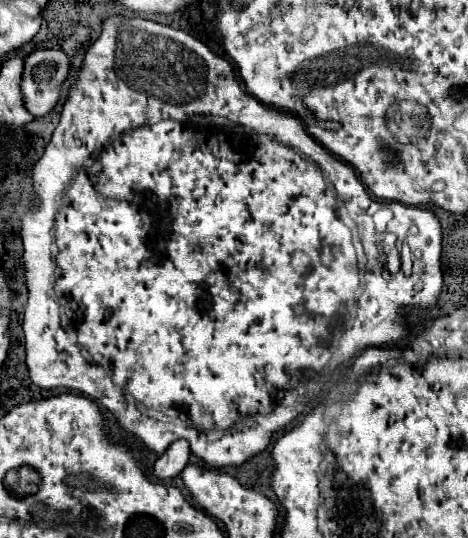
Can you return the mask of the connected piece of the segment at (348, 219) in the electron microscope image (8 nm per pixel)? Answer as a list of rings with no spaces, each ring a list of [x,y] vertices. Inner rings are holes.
[[[134,18],[134,20],[130,20],[130,22],[118,22],[118,20],[106,20],[106,22],[104,22],[104,28],[102,28],[102,34],[100,34],[100,38],[98,38],[98,40],[96,40],[96,42],[94,42],[94,44],[92,44],[92,46],[90,46],[90,48],[88,48],[88,52],[86,52],[86,56],[84,56],[84,60],[82,60],[82,66],[80,66],[80,68],[78,68],[78,72],[76,72],[76,76],[74,76],[74,78],[72,78],[72,84],[70,84],[70,90],[68,90],[68,98],[66,98],[66,102],[64,102],[64,106],[62,106],[62,112],[60,112],[60,124],[58,124],[58,126],[56,126],[56,130],[54,130],[54,134],[52,134],[52,138],[50,138],[50,142],[48,142],[48,146],[46,146],[46,150],[44,150],[44,156],[42,156],[42,158],[40,158],[40,160],[38,160],[38,162],[36,162],[36,166],[34,166],[34,168],[32,168],[32,184],[34,184],[34,190],[36,190],[36,198],[38,198],[38,204],[36,204],[36,208],[34,208],[34,214],[26,214],[26,216],[24,216],[24,218],[22,218],[22,230],[20,230],[20,234],[22,234],[22,242],[24,242],[24,270],[26,270],[26,272],[24,272],[24,278],[26,278],[26,286],[28,286],[28,304],[26,304],[26,310],[24,310],[24,322],[22,322],[22,328],[24,328],[24,338],[26,338],[26,366],[28,366],[28,376],[30,376],[30,380],[32,380],[32,382],[34,382],[34,384],[36,384],[36,386],[40,386],[40,388],[44,388],[44,390],[50,390],[50,388],[58,388],[58,386],[64,386],[64,388],[70,388],[70,390],[76,390],[76,392],[80,392],[80,394],[84,394],[84,396],[88,396],[88,398],[92,398],[92,400],[96,400],[96,402],[98,402],[98,404],[102,404],[102,406],[104,406],[104,408],[106,408],[106,410],[108,410],[108,412],[110,412],[110,414],[112,414],[112,416],[114,416],[114,418],[116,418],[116,422],[118,422],[118,426],[120,426],[120,428],[122,428],[122,430],[126,430],[126,432],[130,432],[130,434],[134,434],[134,436],[138,436],[138,438],[140,438],[140,440],[142,440],[142,442],[144,442],[144,444],[146,444],[146,448],[148,448],[148,450],[152,450],[152,452],[154,452],[154,454],[158,454],[158,456],[160,456],[160,454],[164,454],[164,452],[166,452],[166,448],[168,448],[168,446],[170,446],[170,444],[172,444],[172,442],[174,442],[174,440],[180,440],[180,438],[184,438],[184,440],[188,440],[188,444],[190,444],[190,452],[192,452],[192,454],[194,454],[194,456],[198,456],[198,458],[200,458],[200,460],[204,460],[204,462],[206,462],[206,464],[208,464],[208,466],[212,466],[212,468],[224,468],[224,466],[240,466],[240,464],[244,464],[244,462],[246,462],[246,460],[250,460],[250,458],[252,458],[252,456],[256,456],[256,454],[260,454],[260,452],[262,452],[262,450],[266,450],[266,448],[268,448],[268,444],[270,444],[270,440],[272,440],[272,434],[274,434],[274,432],[278,432],[278,431],[279,431],[279,430],[283,430],[283,429],[284,429],[284,428],[285,428],[285,427],[286,427],[286,426],[287,426],[287,425],[289,425],[289,424],[290,424],[290,423],[291,423],[291,422],[292,422],[292,421],[293,421],[293,420],[294,420],[294,419],[295,419],[295,418],[298,418],[298,416],[300,416],[300,414],[302,414],[302,412],[304,412],[304,410],[305,410],[305,408],[306,408],[306,406],[307,406],[307,399],[306,399],[306,398],[305,398],[305,394],[306,394],[306,392],[308,392],[308,390],[309,390],[309,392],[311,392],[311,394],[313,394],[313,395],[315,395],[315,396],[319,396],[319,395],[320,395],[320,394],[321,394],[321,393],[322,393],[322,387],[323,387],[323,386],[322,386],[322,383],[321,383],[321,382],[318,382],[318,381],[317,381],[317,380],[316,380],[316,376],[320,376],[320,372],[322,372],[322,370],[320,370],[320,368],[324,368],[324,364],[328,364],[328,360],[330,360],[330,367],[332,367],[332,374],[333,374],[333,373],[334,373],[334,372],[335,372],[335,371],[336,371],[336,370],[337,370],[337,369],[338,369],[338,368],[336,368],[336,369],[335,369],[335,370],[333,370],[333,362],[334,362],[334,360],[336,360],[336,366],[342,366],[342,365],[347,365],[347,364],[348,364],[348,363],[349,363],[349,362],[350,362],[350,361],[351,361],[351,360],[350,360],[350,358],[352,358],[352,356],[353,356],[353,357],[355,357],[355,356],[356,356],[356,354],[358,354],[358,353],[359,353],[359,352],[361,352],[361,351],[362,351],[362,348],[368,348],[368,346],[388,346],[388,344],[396,344],[396,342],[400,342],[400,340],[404,340],[404,338],[406,338],[406,336],[408,336],[408,320],[406,320],[406,318],[408,318],[408,308],[422,308],[422,310],[430,310],[430,308],[434,308],[434,306],[436,306],[436,302],[438,302],[438,296],[440,296],[440,290],[442,290],[442,286],[444,286],[444,276],[442,276],[442,264],[440,264],[440,256],[442,256],[442,228],[440,228],[440,222],[438,222],[438,218],[436,218],[436,214],[432,214],[432,212],[428,212],[428,210],[416,210],[416,208],[410,208],[410,206],[404,206],[404,204],[402,204],[402,203],[399,203],[399,202],[378,202],[378,200],[374,200],[374,198],[370,198],[370,196],[368,196],[368,192],[366,192],[366,190],[364,190],[364,186],[362,186],[362,182],[360,182],[360,178],[358,178],[358,176],[356,176],[356,172],[354,172],[354,168],[352,168],[352,166],[350,166],[350,164],[344,164],[344,162],[340,162],[340,160],[338,160],[338,158],[336,158],[336,156],[332,156],[332,154],[330,154],[330,152],[328,152],[328,150],[326,150],[326,148],[324,148],[324,146],[322,146],[322,144],[318,144],[318,142],[316,142],[316,140],[314,140],[314,138],[312,138],[312,136],[310,136],[310,134],[306,134],[306,130],[304,130],[304,126],[302,126],[302,122],[300,122],[300,118],[296,118],[296,116],[294,116],[294,114],[292,114],[292,112],[282,112],[282,110],[276,110],[276,108],[270,108],[270,106],[264,106],[264,104],[262,104],[262,102],[260,102],[260,100],[258,100],[258,98],[254,98],[254,96],[252,96],[252,94],[248,94],[248,92],[244,92],[244,90],[242,90],[242,86],[240,86],[240,82],[238,82],[238,78],[236,78],[236,76],[234,76],[234,68],[232,68],[232,64],[230,64],[230,62],[228,62],[228,60],[226,60],[226,58],[222,58],[222,56],[218,56],[218,54],[214,54],[214,52],[212,52],[212,50],[210,50],[210,48],[208,48],[208,46],[206,46],[206,44],[204,44],[204,42],[200,42],[200,40],[198,40],[198,38],[194,38],[194,36],[190,36],[190,34],[186,34],[186,32],[182,32],[182,30],[174,30],[174,28],[170,28],[170,26],[164,26],[164,24],[158,24],[158,22],[152,22],[152,20],[140,20],[140,18]],[[202,74],[204,74],[204,76],[206,76],[206,90],[204,90],[204,96],[202,96],[202,98],[200,98],[200,82],[202,82]],[[391,219],[392,219],[392,222],[390,222],[390,226],[394,226],[394,232],[396,232],[396,234],[398,234],[398,242],[404,242],[404,240],[406,240],[406,238],[408,238],[408,242],[410,242],[410,248],[412,248],[412,256],[414,256],[414,258],[416,258],[416,260],[414,260],[414,258],[412,258],[412,262],[414,262],[414,264],[412,264],[412,274],[410,274],[410,276],[408,276],[408,278],[406,278],[406,276],[404,276],[404,272],[402,272],[402,270],[400,270],[400,272],[398,272],[398,274],[394,274],[394,276],[390,276],[390,280],[388,280],[388,282],[386,282],[386,284],[376,284],[376,288],[372,288],[372,284],[366,284],[366,286],[365,286],[365,280],[364,280],[364,272],[365,272],[365,270],[364,270],[364,267],[365,267],[365,264],[366,264],[366,262],[367,262],[367,258],[366,258],[366,255],[365,255],[365,253],[364,253],[364,248],[363,248],[363,245],[362,245],[362,238],[361,238],[361,236],[360,236],[360,233],[359,233],[359,230],[358,230],[358,228],[372,228],[372,232],[385,232],[385,228],[387,228],[387,224],[388,224],[388,222],[389,222],[389,221],[390,221],[390,220],[391,220]],[[54,230],[56,230],[56,246],[58,246],[58,256],[56,256],[56,264],[58,264],[58,274],[56,274],[56,286],[52,286],[52,278],[54,278],[54,268],[56,268],[56,264],[54,264],[54,262],[52,262],[52,242],[54,242]],[[54,290],[56,290],[56,296],[58,296],[58,298],[60,298],[60,304],[70,304],[70,302],[74,302],[74,304],[78,304],[78,308],[76,308],[76,310],[78,310],[78,314],[74,314],[74,318],[72,318],[72,324],[74,324],[74,330],[76,330],[76,334],[78,334],[78,344],[80,344],[80,346],[84,346],[84,348],[86,348],[86,350],[88,350],[88,354],[90,354],[90,356],[92,356],[92,358],[94,358],[94,362],[98,362],[98,364],[102,364],[102,366],[104,366],[104,368],[106,368],[106,370],[108,370],[108,372],[106,372],[106,370],[104,370],[104,368],[102,368],[102,366],[98,366],[98,364],[94,364],[94,362],[90,362],[90,360],[86,360],[86,358],[84,358],[84,356],[82,356],[82,352],[80,352],[80,346],[78,346],[78,344],[76,344],[76,342],[74,342],[74,330],[72,330],[72,328],[62,328],[62,320],[60,320],[60,306],[58,306],[58,302],[56,302],[56,298],[54,298]],[[359,296],[360,296],[360,312],[358,312],[358,320],[356,320],[356,328],[354,328],[354,330],[350,330],[350,338],[348,338],[348,332],[346,332],[346,334],[344,334],[344,332],[342,332],[342,336],[340,336],[340,338],[338,338],[338,340],[336,340],[336,346],[332,346],[332,352],[330,352],[330,350],[328,350],[328,342],[326,342],[326,340],[328,340],[328,338],[330,338],[330,334],[332,334],[332,332],[338,332],[338,330],[340,330],[340,328],[342,328],[342,330],[344,330],[344,326],[340,326],[340,324],[344,324],[344,318],[346,318],[346,314],[348,314],[348,306],[350,306],[350,302],[356,302],[356,317],[357,317],[357,311],[358,311],[358,308],[357,308],[357,300],[358,300],[358,298],[359,298]],[[120,386],[122,386],[122,388],[124,388],[124,390],[126,390],[126,392],[128,392],[128,394],[130,394],[130,396],[132,396],[132,398],[134,398],[134,400],[138,400],[138,402],[140,402],[140,404],[142,404],[142,406],[144,406],[144,408],[148,408],[148,410],[154,410],[154,412],[160,412],[160,414],[164,414],[164,416],[168,416],[168,418],[172,418],[172,420],[182,420],[182,422],[186,422],[186,424],[190,424],[190,426],[184,426],[184,424],[174,424],[174,422],[162,422],[162,420],[158,420],[158,418],[152,418],[152,416],[148,416],[148,414],[142,414],[142,412],[140,412],[140,410],[138,410],[138,408],[136,408],[136,406],[134,406],[134,400],[132,400],[132,398],[130,398],[130,396],[128,396],[128,394],[126,394],[126,392],[124,392],[124,390],[122,390],[122,388],[120,388]]]

